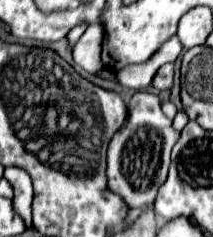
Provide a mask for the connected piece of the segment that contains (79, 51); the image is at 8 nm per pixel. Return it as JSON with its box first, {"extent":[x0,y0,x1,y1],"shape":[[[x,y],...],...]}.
{"extent":[72,23,104,74],"shape":[[[93,23],[72,47],[75,63],[91,74],[96,74],[104,67],[101,60],[103,37],[103,27]]]}

